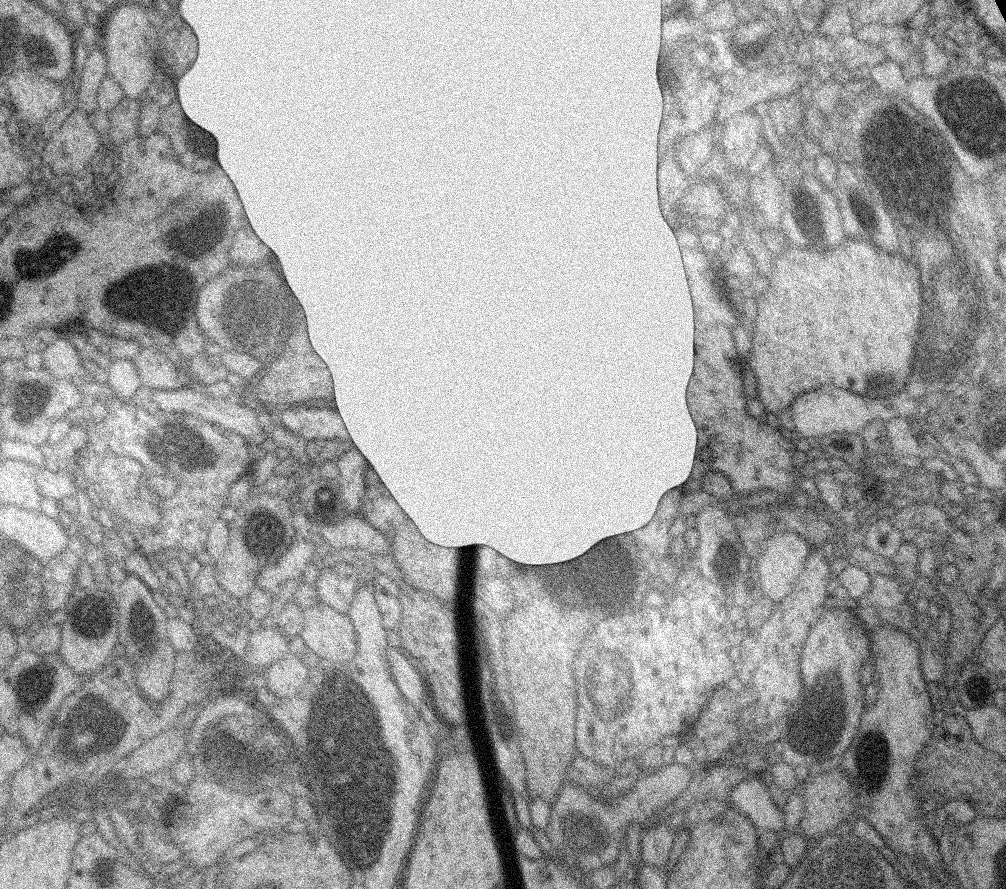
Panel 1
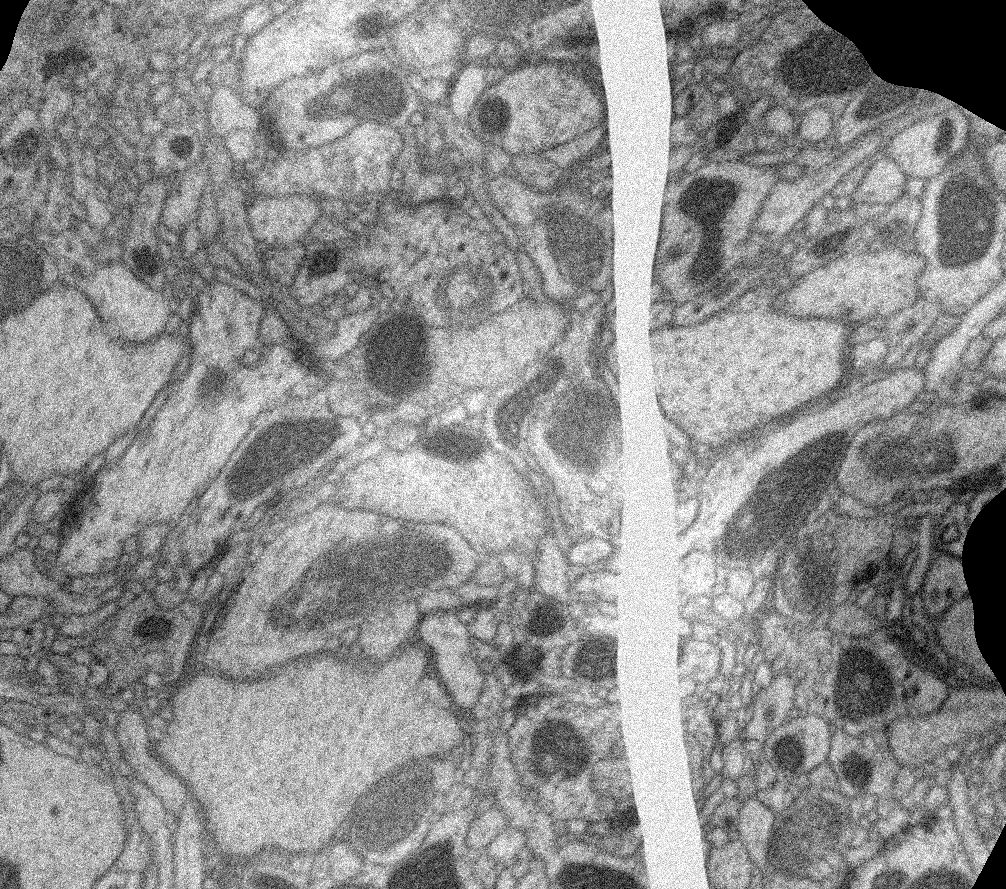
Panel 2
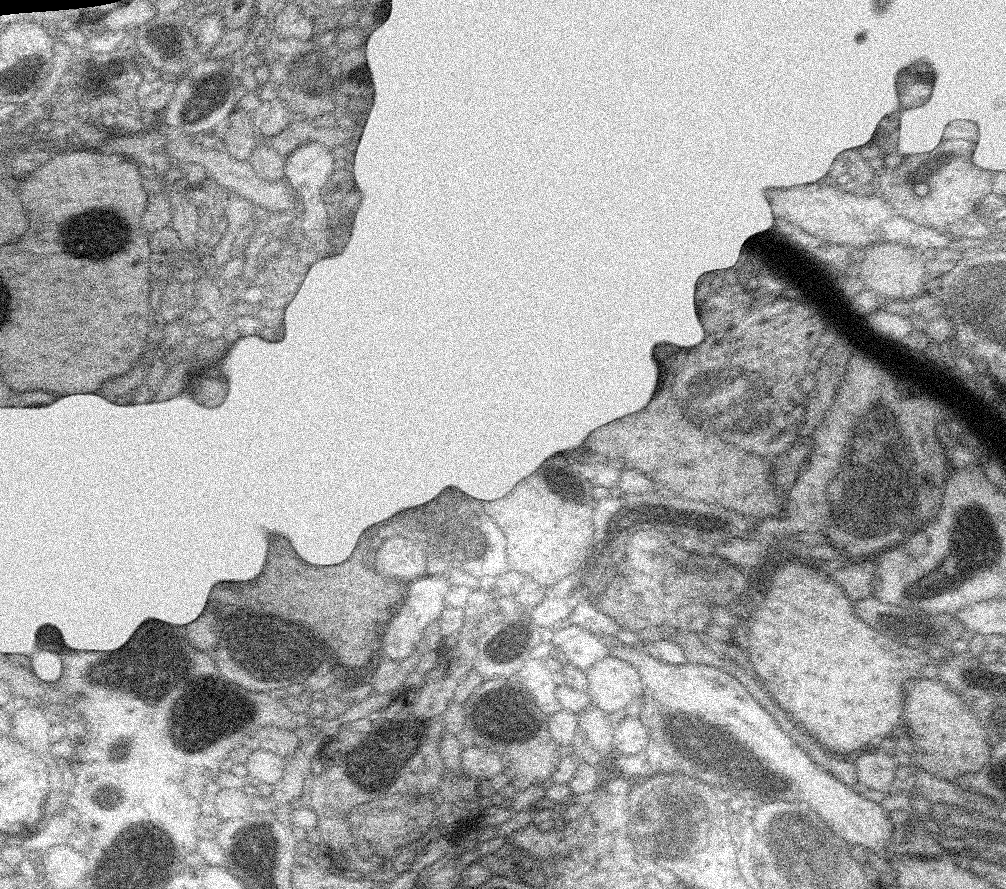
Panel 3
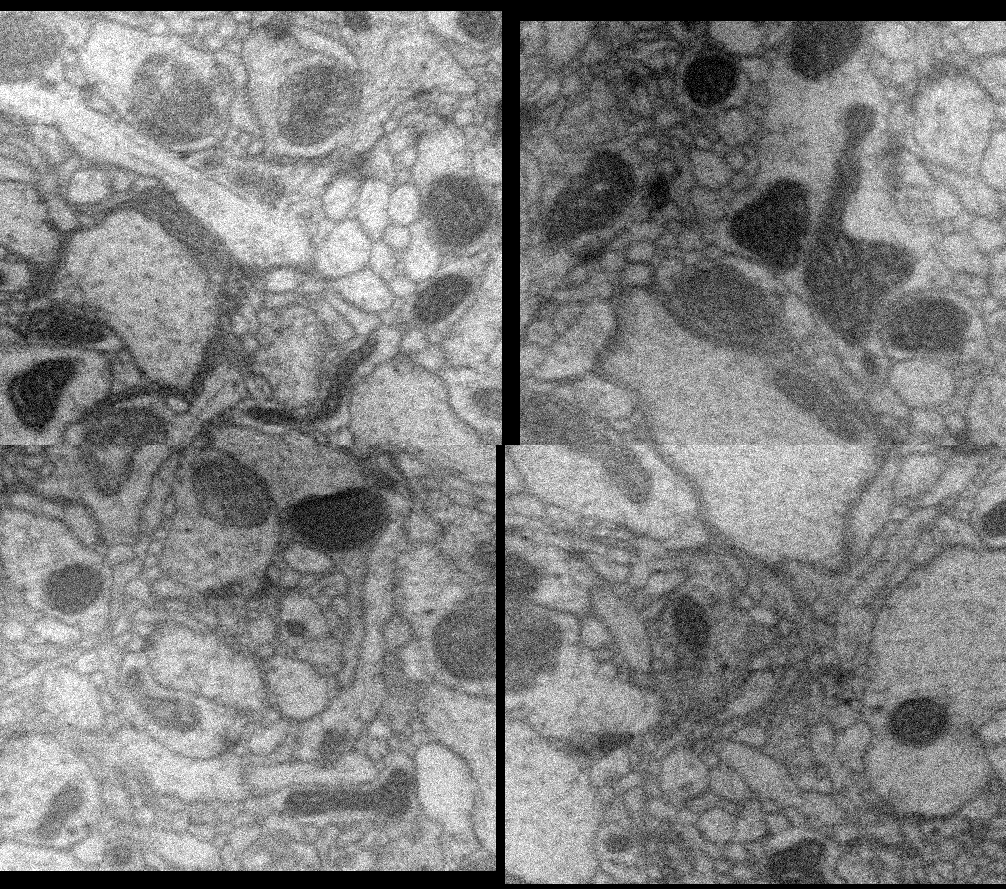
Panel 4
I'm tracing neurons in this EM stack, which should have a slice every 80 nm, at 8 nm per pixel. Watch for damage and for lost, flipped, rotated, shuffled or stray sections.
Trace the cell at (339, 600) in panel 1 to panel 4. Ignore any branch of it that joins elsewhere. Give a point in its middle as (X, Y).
(363, 287)

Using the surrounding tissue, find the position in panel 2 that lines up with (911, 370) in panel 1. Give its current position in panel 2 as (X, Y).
(40, 284)

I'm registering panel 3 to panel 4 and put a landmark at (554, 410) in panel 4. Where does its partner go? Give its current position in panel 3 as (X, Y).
(439, 540)

